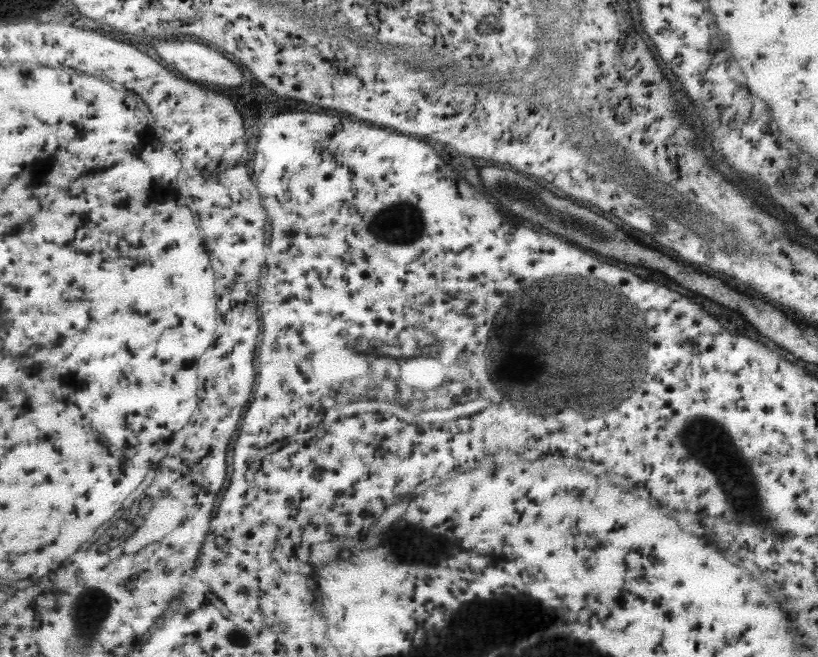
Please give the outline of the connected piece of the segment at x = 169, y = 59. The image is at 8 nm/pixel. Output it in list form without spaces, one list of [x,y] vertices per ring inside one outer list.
[[[157,40],[155,44],[157,56],[165,62],[165,66],[169,66],[169,70],[177,70],[179,74],[183,74],[185,78],[193,80],[193,82],[203,82],[203,84],[215,84],[215,86],[239,86],[243,82],[241,70],[237,68],[237,64],[233,64],[229,58],[225,58],[225,54],[217,48],[211,48],[207,44],[201,42],[189,42],[189,40]]]

